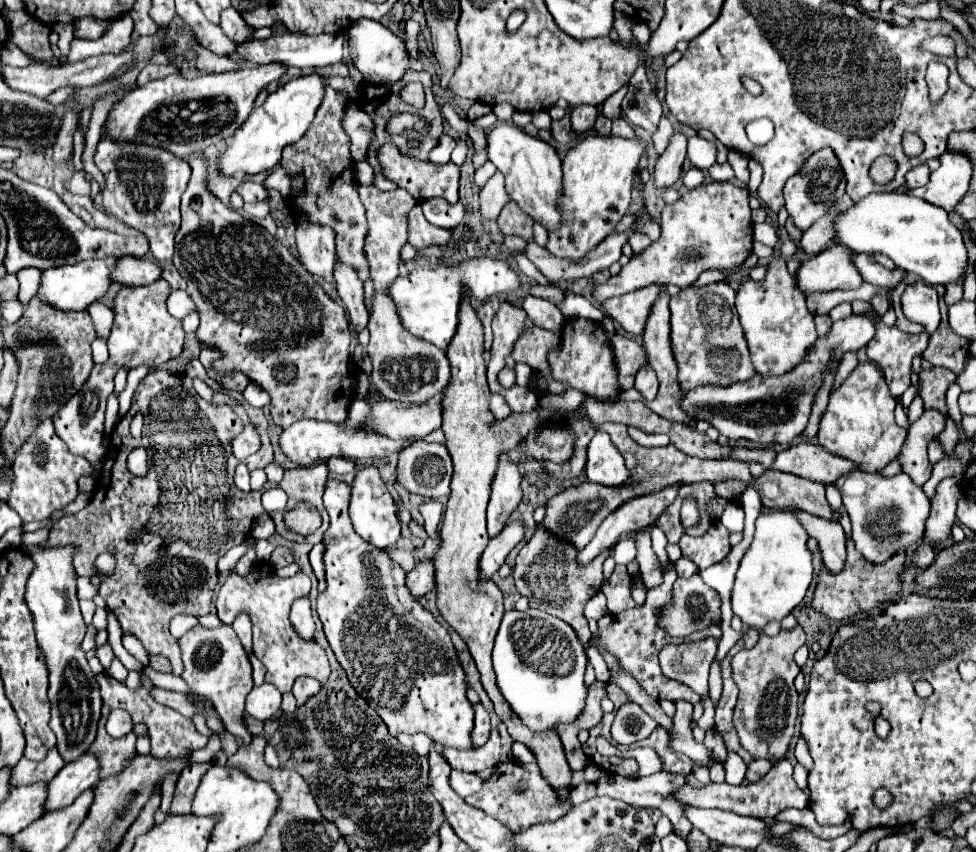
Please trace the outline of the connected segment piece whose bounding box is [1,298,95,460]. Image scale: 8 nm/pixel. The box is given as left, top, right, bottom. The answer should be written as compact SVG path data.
M31 298L21 320L15 324L5 324L1 332L5 344L19 360L17 390L11 402L9 422L1 432L3 452L9 460L13 460L17 448L29 438L29 432L33 432L33 424L53 416L59 406L65 404L85 384L93 368L91 342L95 340L95 326L87 310L61 312L49 308L49 304L41 304L37 298Z

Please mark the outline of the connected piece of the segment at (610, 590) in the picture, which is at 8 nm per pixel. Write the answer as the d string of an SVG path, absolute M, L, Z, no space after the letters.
M623 564L615 566L615 572L611 574L609 586L603 590L607 596L607 610L616 615L629 608L635 608L637 604L633 602L629 586L631 584L631 574Z

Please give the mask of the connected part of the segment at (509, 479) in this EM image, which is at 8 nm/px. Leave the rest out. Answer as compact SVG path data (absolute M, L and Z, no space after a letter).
M501 454L499 470L493 480L491 488L491 500L487 506L487 534L495 538L507 524L511 512L521 502L521 474L509 460L505 460L505 454Z

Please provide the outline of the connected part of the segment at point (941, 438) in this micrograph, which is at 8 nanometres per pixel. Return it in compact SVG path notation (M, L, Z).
M947 418L945 430L943 430L935 440L941 444L941 448L943 448L943 452L945 452L945 454L951 454L951 452L953 452L953 448L955 448L955 444L957 444L957 436L959 436L957 424L955 424L951 418Z

